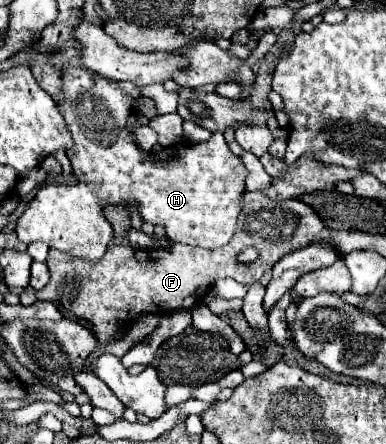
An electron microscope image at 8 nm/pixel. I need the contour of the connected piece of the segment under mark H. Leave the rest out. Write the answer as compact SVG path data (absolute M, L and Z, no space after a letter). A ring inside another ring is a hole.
M70 67L62 75L62 91L64 99L58 105L72 135L72 147L66 151L66 155L72 161L78 183L76 185L50 183L38 189L38 193L20 215L16 225L16 235L22 243L30 245L34 241L42 241L48 243L48 247L60 249L72 257L98 261L108 249L110 239L114 237L112 225L104 217L104 207L106 205L128 207L132 203L138 207L138 213L146 223L162 225L172 241L198 245L204 249L216 249L232 239L232 235L236 233L238 215L242 211L242 195L246 193L244 181L248 177L248 169L244 167L242 159L228 149L228 143L224 141L222 133L214 133L208 141L200 143L181 143L164 147L160 152L142 151L138 149L130 131L126 129L126 119L132 107L128 103L128 95L124 95L116 83L100 77L98 73Z

